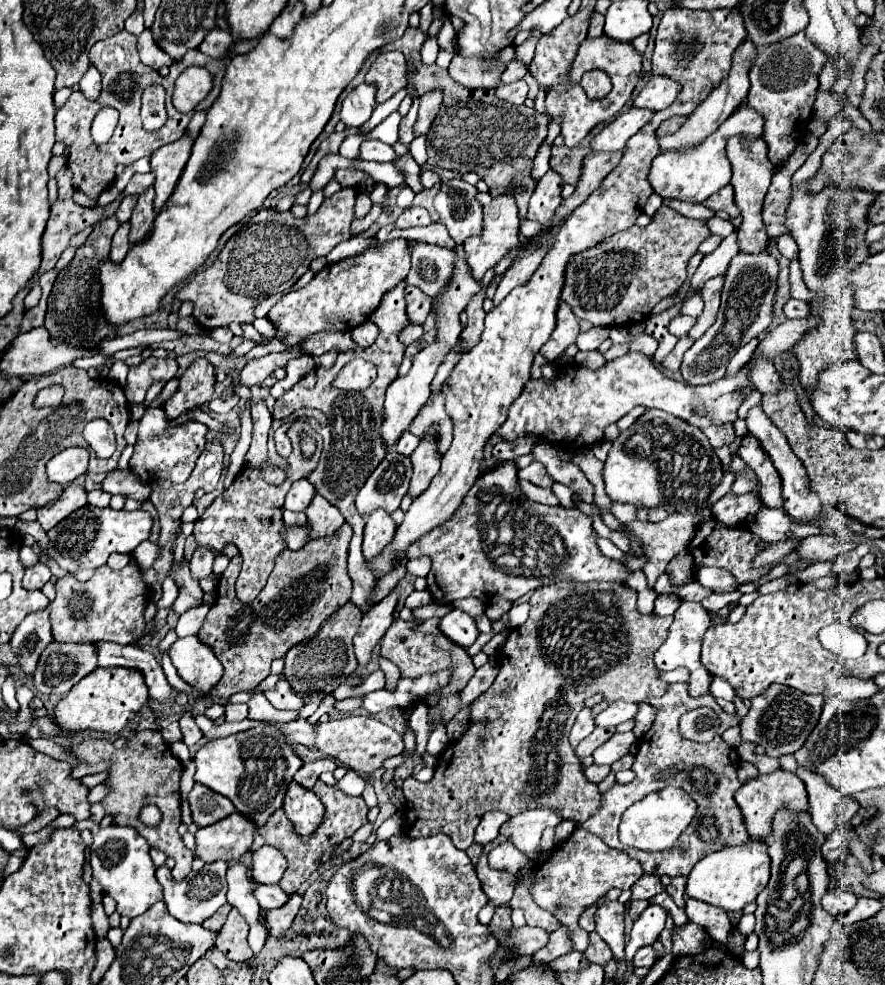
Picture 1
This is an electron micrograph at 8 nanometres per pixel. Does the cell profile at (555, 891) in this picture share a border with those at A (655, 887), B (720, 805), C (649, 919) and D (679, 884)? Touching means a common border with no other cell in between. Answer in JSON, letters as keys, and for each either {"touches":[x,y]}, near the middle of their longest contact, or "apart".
{"A":{"touches":[636,881]},"B":{"touches":[613,848]},"C":"apart","D":"apart"}

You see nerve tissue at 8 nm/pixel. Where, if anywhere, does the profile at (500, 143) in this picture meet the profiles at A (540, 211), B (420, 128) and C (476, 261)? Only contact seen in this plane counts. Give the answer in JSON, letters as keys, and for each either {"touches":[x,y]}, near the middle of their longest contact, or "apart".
{"A":{"touches":[528,202]},"B":{"touches":[437,110]},"C":{"touches":[515,201]}}

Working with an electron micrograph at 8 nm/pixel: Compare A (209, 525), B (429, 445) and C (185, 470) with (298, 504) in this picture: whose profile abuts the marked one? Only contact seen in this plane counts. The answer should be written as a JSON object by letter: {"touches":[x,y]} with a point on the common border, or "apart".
{"A":{"touches":[290,489]},"B":"apart","C":"apart"}

